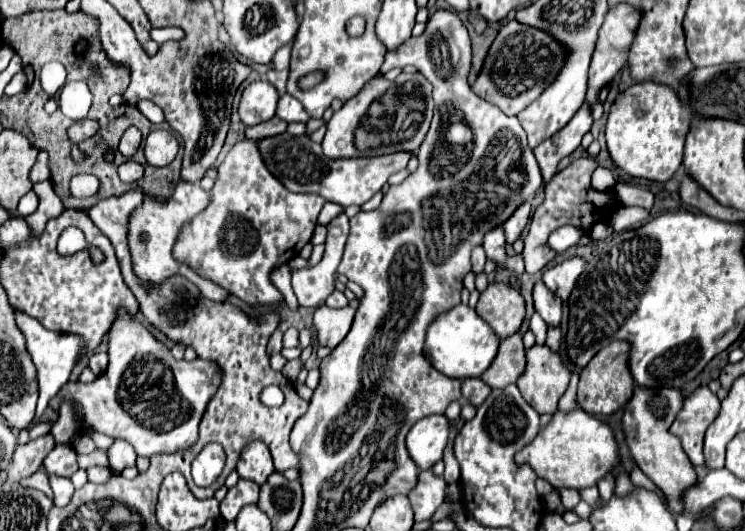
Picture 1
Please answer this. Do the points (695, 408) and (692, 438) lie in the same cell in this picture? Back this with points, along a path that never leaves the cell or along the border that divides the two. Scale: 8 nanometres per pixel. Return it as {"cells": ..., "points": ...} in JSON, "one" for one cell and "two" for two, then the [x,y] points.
{"cells":"one","points":[[692,429]]}

